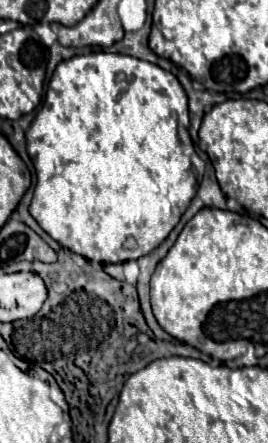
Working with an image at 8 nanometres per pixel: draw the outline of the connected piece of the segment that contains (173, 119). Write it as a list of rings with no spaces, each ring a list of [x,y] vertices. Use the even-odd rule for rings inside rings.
[[[106,51],[76,55],[76,57],[70,57],[70,59],[62,61],[56,67],[56,71],[54,71],[54,75],[48,83],[48,91],[46,91],[46,97],[42,101],[40,111],[36,113],[34,121],[30,123],[30,127],[26,131],[28,155],[30,155],[30,159],[34,163],[34,169],[36,169],[36,187],[34,187],[34,197],[32,197],[32,203],[30,203],[30,215],[64,249],[70,249],[72,253],[78,253],[78,255],[82,255],[90,261],[124,263],[124,261],[148,255],[152,249],[156,249],[168,237],[168,233],[180,221],[182,213],[188,209],[188,205],[190,205],[190,201],[196,193],[198,169],[204,169],[204,161],[194,151],[194,143],[192,143],[188,132],[189,125],[190,118],[186,93],[180,87],[178,79],[170,71],[164,71],[164,69],[160,69],[160,67],[156,67],[148,61],[142,61],[142,59],[136,59],[136,57],[130,57],[130,55],[106,53]],[[126,237],[136,239],[138,251],[126,251],[124,249]]]

